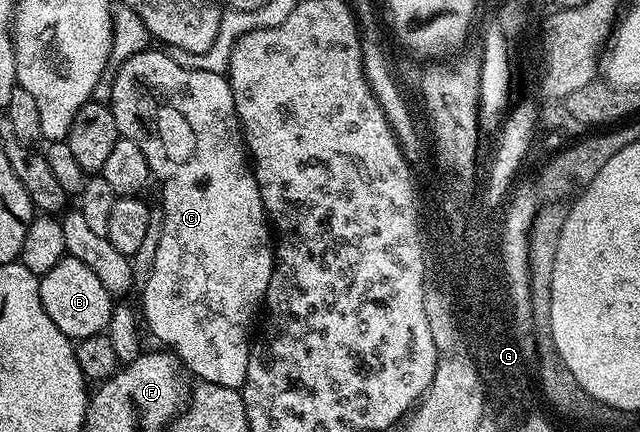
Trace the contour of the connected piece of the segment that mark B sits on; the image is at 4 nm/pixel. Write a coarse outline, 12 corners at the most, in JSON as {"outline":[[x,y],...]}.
{"outline":[[80,259],[41,274],[40,303],[65,337],[110,321],[110,292]]}

